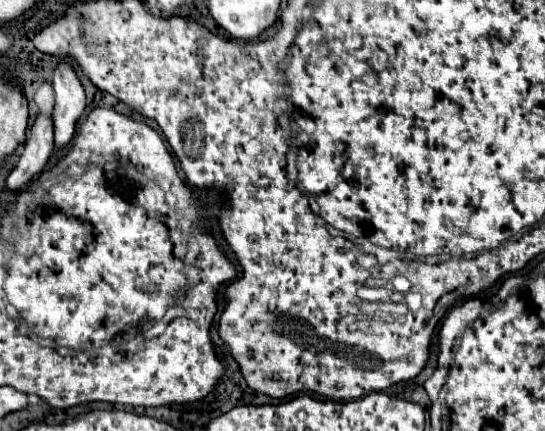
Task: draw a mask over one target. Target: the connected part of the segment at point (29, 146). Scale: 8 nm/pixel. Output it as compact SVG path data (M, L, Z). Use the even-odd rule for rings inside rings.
M38 115L36 123L32 125L28 139L24 143L24 153L18 161L18 165L12 169L12 173L6 179L8 193L20 193L24 187L32 181L32 177L40 175L44 167L48 165L48 159L54 151L54 139L52 133L54 127L50 123L50 115Z

